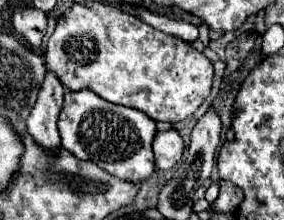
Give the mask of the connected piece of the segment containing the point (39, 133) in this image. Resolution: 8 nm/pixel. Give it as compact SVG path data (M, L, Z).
M45 72L37 102L27 118L27 130L37 144L49 152L57 152L61 140L57 136L57 116L63 104L65 88L55 72Z

